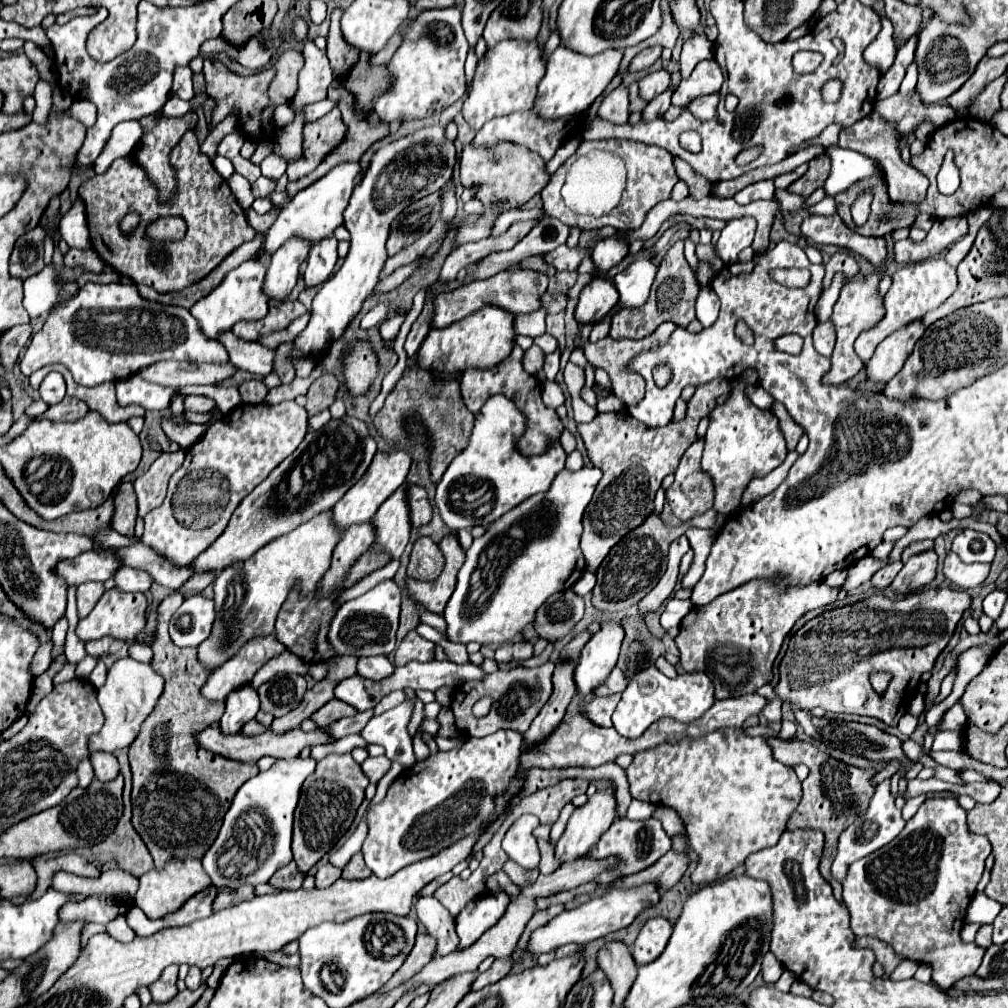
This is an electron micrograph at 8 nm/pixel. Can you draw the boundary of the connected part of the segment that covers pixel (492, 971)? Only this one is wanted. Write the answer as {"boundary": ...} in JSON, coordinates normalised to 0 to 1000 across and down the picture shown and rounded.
{"boundary":[[[491,951],[491,955],[481,963],[481,965],[475,965],[471,975],[467,977],[467,983],[475,983],[479,981],[481,977],[487,977],[487,975],[493,975],[495,971],[499,971],[509,959],[509,953],[507,951]]]}

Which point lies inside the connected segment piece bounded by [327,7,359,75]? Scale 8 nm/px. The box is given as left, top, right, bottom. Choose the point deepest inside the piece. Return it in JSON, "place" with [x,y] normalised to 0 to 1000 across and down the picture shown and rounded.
{"place":[338,56]}

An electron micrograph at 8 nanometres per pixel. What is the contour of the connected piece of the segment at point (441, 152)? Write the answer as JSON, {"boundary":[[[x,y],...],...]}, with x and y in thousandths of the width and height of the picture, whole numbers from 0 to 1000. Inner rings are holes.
{"boundary":[[[438,124],[418,126],[408,134],[402,134],[372,150],[358,182],[350,188],[346,203],[340,211],[342,227],[348,231],[348,247],[338,267],[320,281],[318,289],[311,297],[311,313],[305,326],[293,336],[303,354],[316,354],[326,340],[330,340],[332,328],[342,330],[348,318],[354,314],[360,299],[368,293],[376,279],[376,271],[384,259],[384,235],[390,217],[410,199],[420,197],[426,191],[436,189],[449,176],[453,162],[453,150],[449,140],[443,140]]]}

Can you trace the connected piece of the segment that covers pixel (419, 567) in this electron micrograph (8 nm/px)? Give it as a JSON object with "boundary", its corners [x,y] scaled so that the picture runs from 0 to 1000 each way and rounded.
{"boundary":[[[418,533],[410,541],[404,572],[416,574],[416,576],[432,576],[438,570],[439,561],[441,561],[441,555],[436,543],[432,541],[432,537]]]}

